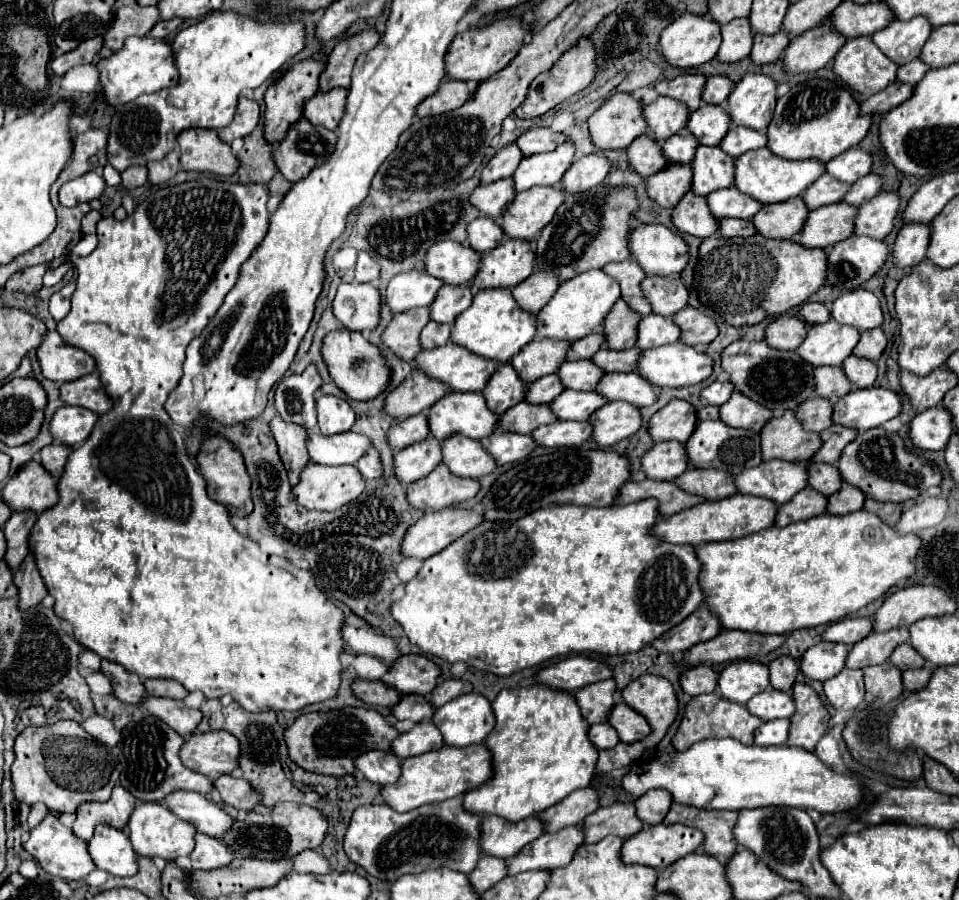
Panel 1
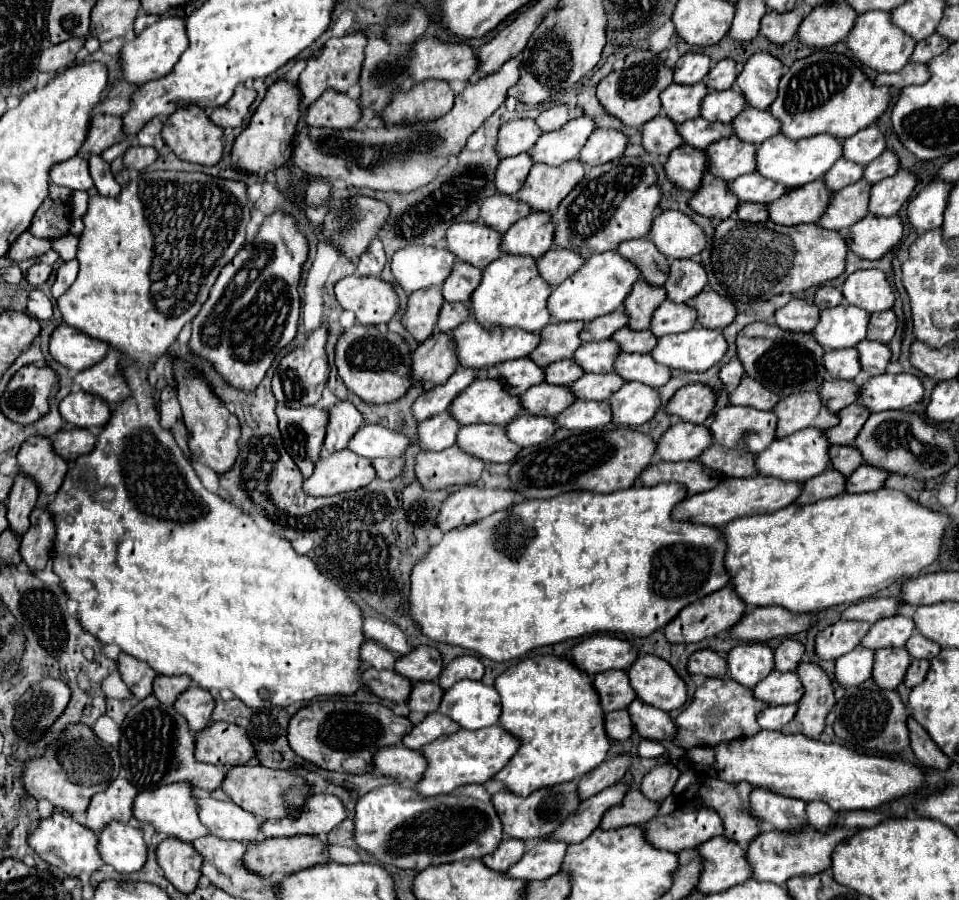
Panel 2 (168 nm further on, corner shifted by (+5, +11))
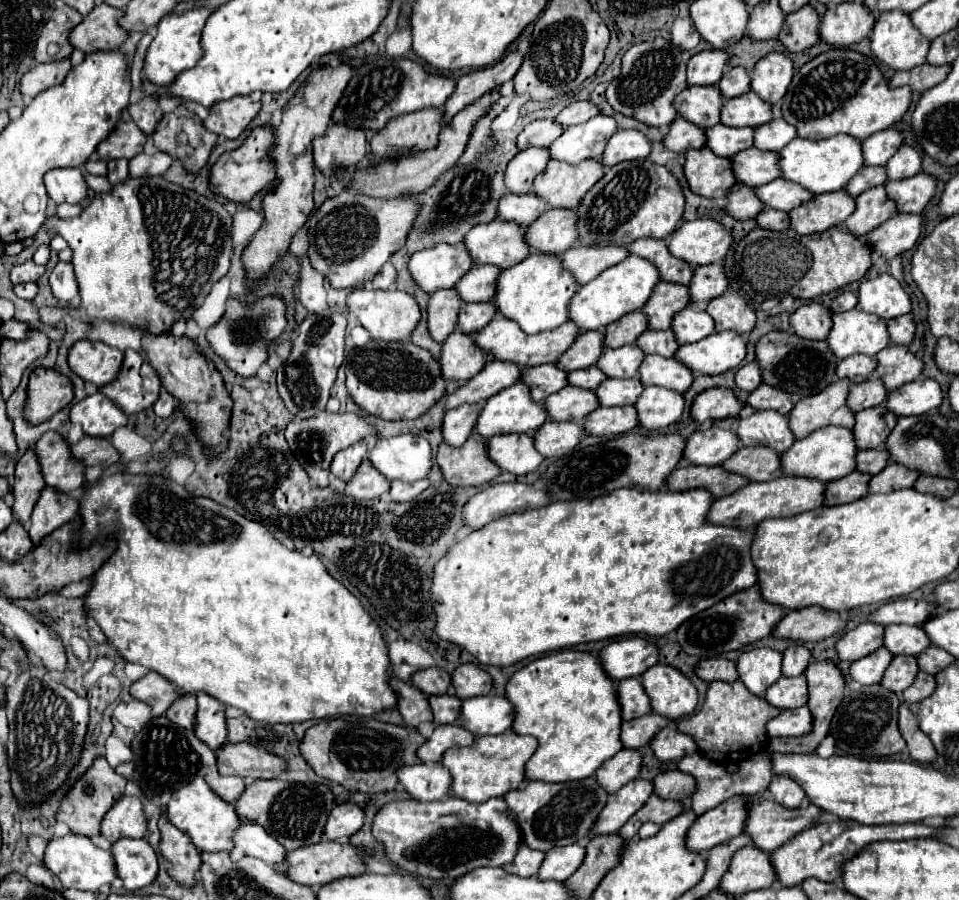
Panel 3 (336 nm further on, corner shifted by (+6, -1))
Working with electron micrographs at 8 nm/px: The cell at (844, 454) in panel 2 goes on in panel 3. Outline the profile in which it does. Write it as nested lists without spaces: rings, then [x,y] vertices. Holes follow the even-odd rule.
[[[866,449],[856,453],[856,471],[876,475],[888,465],[886,449]]]

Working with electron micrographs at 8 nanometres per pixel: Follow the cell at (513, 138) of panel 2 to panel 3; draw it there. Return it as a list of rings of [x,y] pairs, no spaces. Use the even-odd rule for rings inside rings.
[[[540,119],[530,125],[518,135],[518,151],[528,147],[550,147],[558,135],[562,135],[562,127],[554,125],[554,119]]]

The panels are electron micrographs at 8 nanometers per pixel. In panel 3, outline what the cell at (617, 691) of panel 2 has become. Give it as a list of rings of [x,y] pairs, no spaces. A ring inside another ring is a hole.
[[[634,677],[618,681],[618,703],[622,707],[624,721],[630,721],[630,719],[650,713],[650,705],[648,705],[650,699],[644,693],[638,679],[634,679]]]

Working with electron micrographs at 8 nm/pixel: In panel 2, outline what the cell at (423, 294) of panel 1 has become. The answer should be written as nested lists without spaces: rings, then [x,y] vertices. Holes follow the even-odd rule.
[[[407,245],[399,249],[391,259],[391,271],[397,283],[413,293],[431,285],[443,285],[449,277],[457,257],[449,249],[437,249],[427,245]]]

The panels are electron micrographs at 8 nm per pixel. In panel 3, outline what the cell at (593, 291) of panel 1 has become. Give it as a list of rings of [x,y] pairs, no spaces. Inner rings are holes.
[[[626,257],[624,261],[604,269],[596,279],[582,285],[572,301],[568,303],[568,319],[578,325],[578,329],[602,329],[614,321],[618,321],[622,315],[630,311],[638,311],[646,299],[652,293],[652,287],[658,283],[658,271],[642,257]]]

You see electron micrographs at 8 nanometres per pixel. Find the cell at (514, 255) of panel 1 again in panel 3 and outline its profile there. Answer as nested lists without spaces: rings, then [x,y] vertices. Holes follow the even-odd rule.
[[[548,209],[538,221],[534,221],[524,233],[524,243],[530,251],[560,257],[574,245],[574,211]]]

